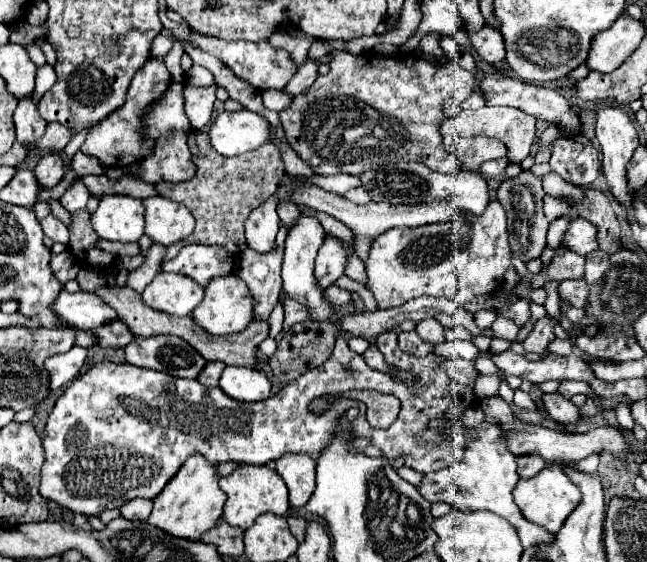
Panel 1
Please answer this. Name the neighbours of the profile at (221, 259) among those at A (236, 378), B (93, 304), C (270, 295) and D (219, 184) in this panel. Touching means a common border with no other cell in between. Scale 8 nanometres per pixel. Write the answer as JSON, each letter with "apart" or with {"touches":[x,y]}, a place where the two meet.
{"A":"apart","B":"apart","C":{"touches":[235,264]},"D":{"touches":[202,244]}}

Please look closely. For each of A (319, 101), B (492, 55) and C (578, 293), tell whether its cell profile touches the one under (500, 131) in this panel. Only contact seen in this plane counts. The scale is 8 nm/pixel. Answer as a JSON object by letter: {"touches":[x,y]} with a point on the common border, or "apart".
{"A":{"touches":[443,143]},"B":"apart","C":"apart"}

